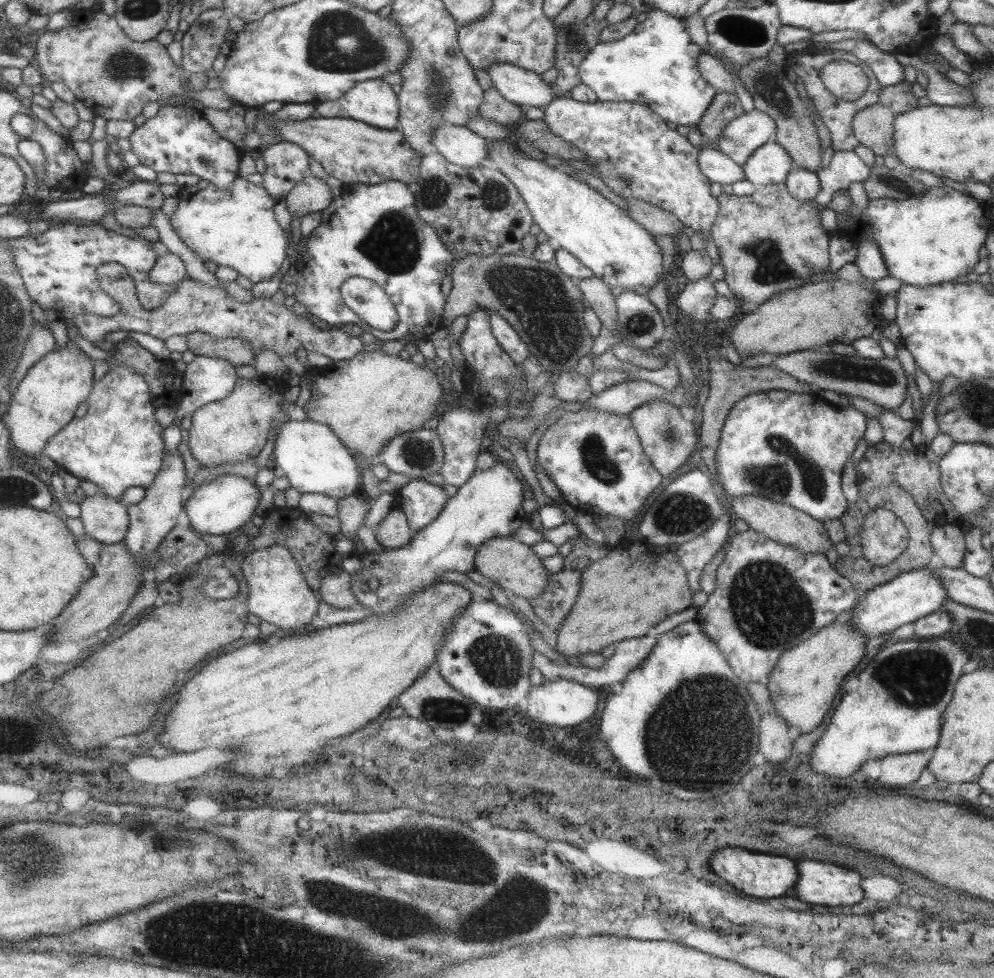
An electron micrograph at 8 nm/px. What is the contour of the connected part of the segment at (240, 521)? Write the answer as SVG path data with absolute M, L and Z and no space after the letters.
M227 473L214 475L208 482L196 486L193 493L184 500L182 514L188 518L190 528L197 535L229 534L244 524L249 524L260 493L261 490L255 487L253 479Z

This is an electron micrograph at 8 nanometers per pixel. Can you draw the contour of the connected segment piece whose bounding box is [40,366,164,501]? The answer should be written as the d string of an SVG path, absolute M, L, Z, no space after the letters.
M115 366L94 382L86 402L88 409L85 415L80 419L72 418L47 441L40 454L50 458L57 467L63 467L78 480L96 484L102 494L116 501L122 500L124 490L130 486L148 487L161 468L164 448L161 440L163 429L153 417L155 408L144 378L126 366Z

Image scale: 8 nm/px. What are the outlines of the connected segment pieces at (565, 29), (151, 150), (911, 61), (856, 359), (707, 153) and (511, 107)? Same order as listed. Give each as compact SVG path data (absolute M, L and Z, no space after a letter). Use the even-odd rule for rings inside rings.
M589 15L583 22L564 24L556 29L553 66L557 70L555 92L567 95L567 92L581 83L578 75L579 63L591 47L598 43L599 33L607 25L604 18L593 21L593 16Z
M161 105L155 116L145 119L131 131L128 140L130 151L139 159L139 163L155 170L155 173L195 175L211 182L217 189L229 189L235 178L238 178L241 152L213 130L202 111L182 105ZM201 158L207 158L209 166L205 166Z
M903 52L894 53L895 60L901 66L910 65L917 72L921 72L928 80L926 97L933 104L939 106L972 106L974 92L941 77L941 72L928 62L922 62L918 55Z
M813 348L780 354L772 360L771 366L799 382L817 386L821 391L833 390L849 396L859 396L887 409L896 410L905 396L905 374L896 358L884 356L875 360L861 358L857 354L834 353L826 349Z
M706 144L698 152L699 171L710 183L718 183L726 189L737 181L745 180L741 166L722 154L714 145Z
M491 87L484 91L478 114L485 120L495 122L497 125L511 127L521 121L521 109L519 105L513 104Z

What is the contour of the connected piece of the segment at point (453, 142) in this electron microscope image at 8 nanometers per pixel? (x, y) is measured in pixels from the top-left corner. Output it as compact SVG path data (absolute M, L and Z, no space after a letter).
M440 124L431 136L437 153L451 164L475 169L487 161L487 142L465 126Z

